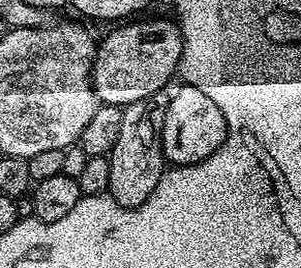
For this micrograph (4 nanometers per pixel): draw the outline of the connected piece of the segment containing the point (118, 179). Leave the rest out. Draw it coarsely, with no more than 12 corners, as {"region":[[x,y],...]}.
{"region":[[170,95],[122,108],[108,193],[144,205],[167,170]]}

